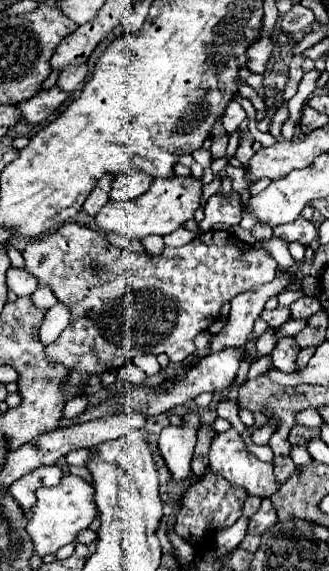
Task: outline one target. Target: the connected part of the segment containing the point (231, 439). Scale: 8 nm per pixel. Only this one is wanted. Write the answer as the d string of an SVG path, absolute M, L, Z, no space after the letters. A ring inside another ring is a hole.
M233 428L227 430L227 432L215 434L215 440L211 442L211 448L209 448L209 468L211 468L211 472L223 476L229 484L245 488L249 496L269 498L279 490L279 484L273 478L273 464L261 462L255 456L251 456L245 450L245 444L243 444L241 436Z

